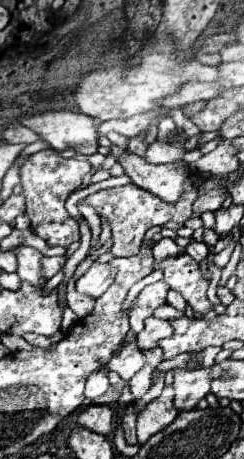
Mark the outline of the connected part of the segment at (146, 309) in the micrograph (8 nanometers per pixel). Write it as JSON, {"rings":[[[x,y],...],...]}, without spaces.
{"rings":[[[156,282],[152,286],[146,286],[140,292],[140,296],[136,298],[136,304],[130,312],[130,326],[132,326],[134,336],[138,336],[138,332],[144,328],[144,320],[148,316],[152,316],[156,308],[166,306],[166,294],[168,294],[168,288],[164,282]]]}

